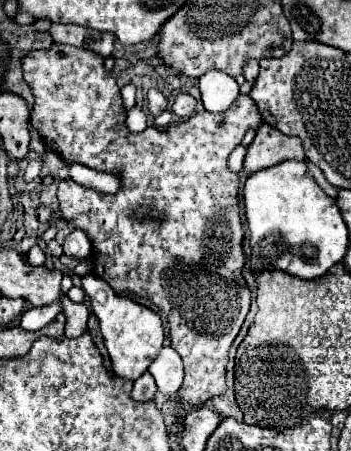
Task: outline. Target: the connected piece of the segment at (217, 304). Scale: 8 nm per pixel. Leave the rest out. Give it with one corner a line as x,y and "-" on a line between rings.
53,44
49,50
35,50
23,58
23,78
35,94
31,124
43,134
55,154
67,162
81,162
95,170
115,170
121,174
123,188
117,194
103,194
75,184
73,180
63,180
63,186
57,190
61,218
69,220
75,228
83,228
91,240
91,274
97,278
103,274
103,280
117,294
137,294
139,290
139,296
151,300
163,314
167,314
171,346
185,362
185,380
179,390
183,402
201,406
225,392
229,346
239,334
251,302
251,294
241,274
245,254
237,206
239,176
227,170
227,156
241,144
245,130
257,128
261,122
253,98
239,96
237,102
221,114
199,112
161,130
151,126
139,134
129,134
125,128
119,86
113,74
103,68
101,56
75,46

